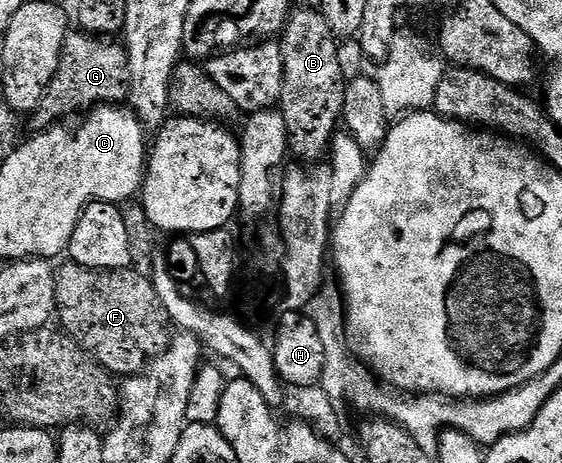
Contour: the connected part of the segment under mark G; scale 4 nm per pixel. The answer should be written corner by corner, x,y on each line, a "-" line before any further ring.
94,34
72,35
68,41
67,59
60,65
60,71
51,82
46,99
34,113
33,119
46,130
70,112
82,113
96,106
119,106
130,97
136,87
130,69
128,49
114,44
111,38
100,38

